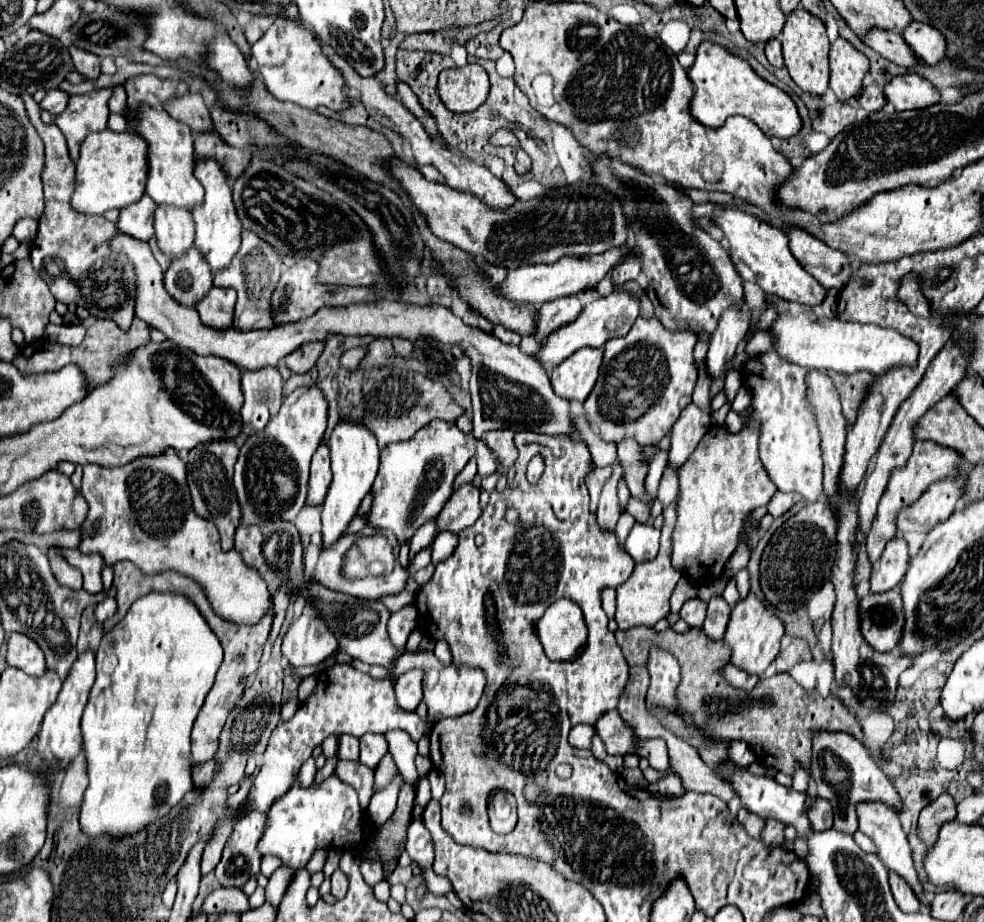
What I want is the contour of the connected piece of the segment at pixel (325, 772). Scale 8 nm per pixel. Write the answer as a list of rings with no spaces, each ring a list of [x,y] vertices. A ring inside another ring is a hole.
[[[333,755],[331,759],[327,759],[327,763],[317,771],[317,777],[315,777],[315,783],[321,783],[323,779],[327,779],[329,775],[333,775],[333,771],[335,771],[335,767],[337,767],[337,763],[339,763],[339,757],[337,755]]]

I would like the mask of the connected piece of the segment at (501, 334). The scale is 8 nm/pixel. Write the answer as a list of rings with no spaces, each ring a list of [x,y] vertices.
[[[495,325],[493,333],[495,333],[503,343],[509,343],[509,345],[517,345],[517,343],[519,343],[519,335],[513,333],[513,331],[507,331],[507,329],[501,327],[501,325]]]

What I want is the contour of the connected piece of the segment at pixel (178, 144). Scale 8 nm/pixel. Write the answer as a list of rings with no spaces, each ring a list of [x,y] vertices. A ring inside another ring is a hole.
[[[141,107],[137,109],[137,117],[133,117],[133,111],[127,109],[127,119],[135,121],[137,133],[143,135],[149,143],[149,179],[147,179],[147,191],[149,197],[157,205],[173,205],[179,209],[193,211],[193,207],[201,205],[205,191],[203,185],[195,177],[195,153],[193,153],[193,137],[191,129],[169,117],[163,107]]]

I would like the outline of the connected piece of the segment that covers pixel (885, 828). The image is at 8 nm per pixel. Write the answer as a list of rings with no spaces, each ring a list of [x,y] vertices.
[[[863,801],[863,803],[857,803],[857,817],[859,817],[859,831],[863,831],[877,847],[877,857],[885,863],[887,869],[899,873],[911,887],[913,891],[917,893],[917,897],[923,901],[921,897],[921,885],[919,885],[919,879],[917,879],[917,873],[913,869],[913,859],[911,859],[911,847],[907,843],[907,835],[901,827],[901,821],[899,821],[899,815],[889,809],[885,803],[877,803],[877,801]]]

